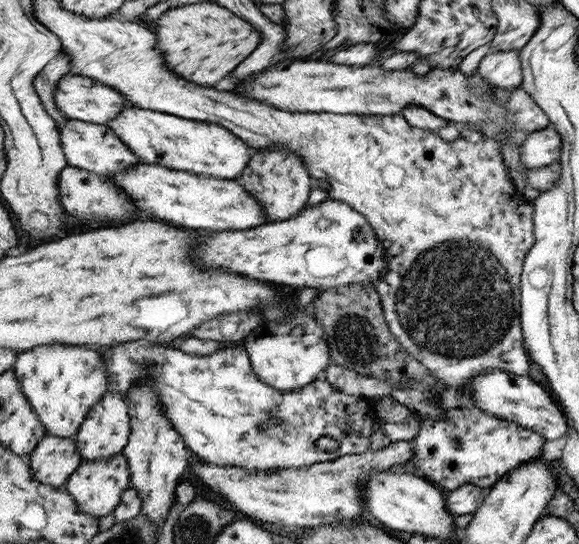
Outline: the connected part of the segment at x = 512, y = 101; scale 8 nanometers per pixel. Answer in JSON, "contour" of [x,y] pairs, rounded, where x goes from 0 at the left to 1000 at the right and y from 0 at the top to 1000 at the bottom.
{"contour":[[[900,160],[881,167],[881,180],[872,191],[888,217],[886,232],[895,241],[915,246],[948,232],[946,213],[936,206],[919,176]]]}

